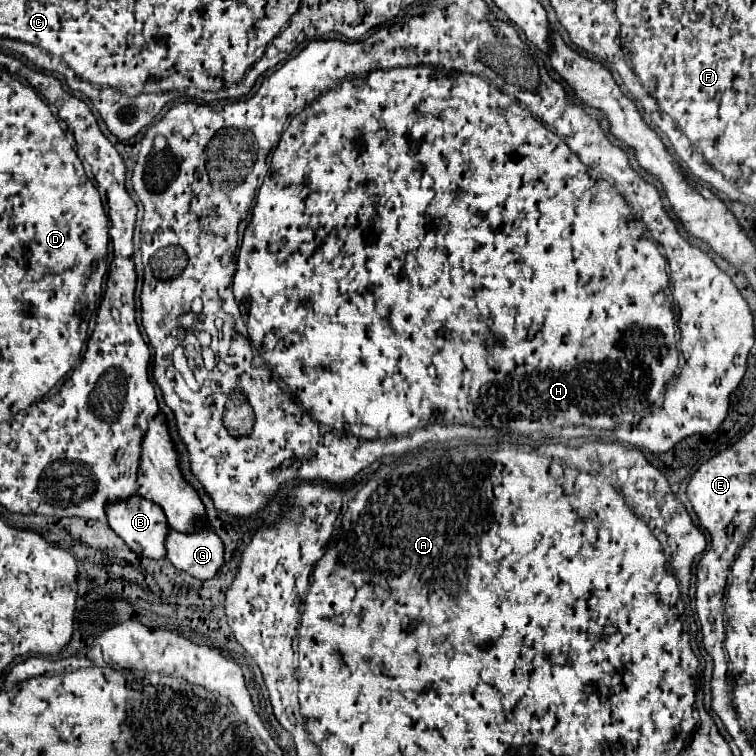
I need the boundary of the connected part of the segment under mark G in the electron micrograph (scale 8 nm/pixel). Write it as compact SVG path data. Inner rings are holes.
M169 530L167 536L167 560L197 580L211 580L223 568L223 542L213 530L197 530L193 534L181 534Z

